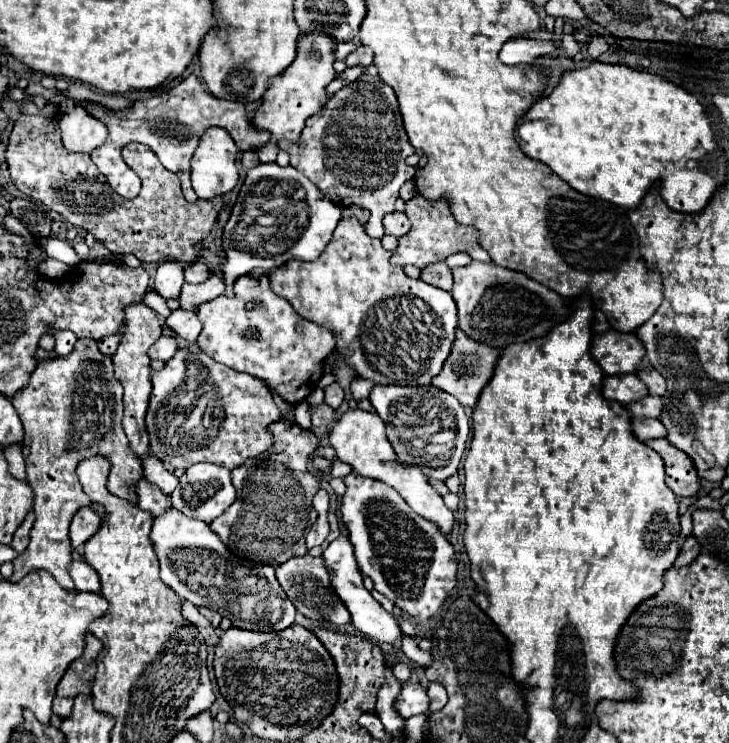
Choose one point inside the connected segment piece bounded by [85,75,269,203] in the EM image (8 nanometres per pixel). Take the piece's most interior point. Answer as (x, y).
(172, 123)

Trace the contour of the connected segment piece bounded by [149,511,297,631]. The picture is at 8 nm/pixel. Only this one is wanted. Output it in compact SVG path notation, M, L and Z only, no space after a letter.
M165 511L153 519L149 535L161 567L161 581L169 585L177 597L189 599L195 605L213 609L227 617L235 627L249 631L283 631L295 623L295 607L281 593L275 569L269 565L247 567L233 557L221 539L205 521L189 519L179 511Z

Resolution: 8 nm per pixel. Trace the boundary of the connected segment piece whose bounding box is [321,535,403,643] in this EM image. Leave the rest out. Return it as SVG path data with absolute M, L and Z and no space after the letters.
M345 535L337 537L333 543L329 543L329 547L323 551L321 557L325 561L325 567L331 571L331 587L335 589L337 597L343 601L343 605L351 613L353 627L357 631L361 631L365 637L373 639L373 641L381 641L381 643L397 643L397 641L401 641L403 633L401 633L401 629L397 625L397 619L391 613L387 613L385 609L381 609L381 605L363 587L363 575L361 575L361 571L357 567L351 541Z

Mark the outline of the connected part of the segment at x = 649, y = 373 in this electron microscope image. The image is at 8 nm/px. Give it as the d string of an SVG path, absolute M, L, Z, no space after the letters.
M639 369L637 377L647 385L649 395L663 395L665 393L665 379L655 369Z

